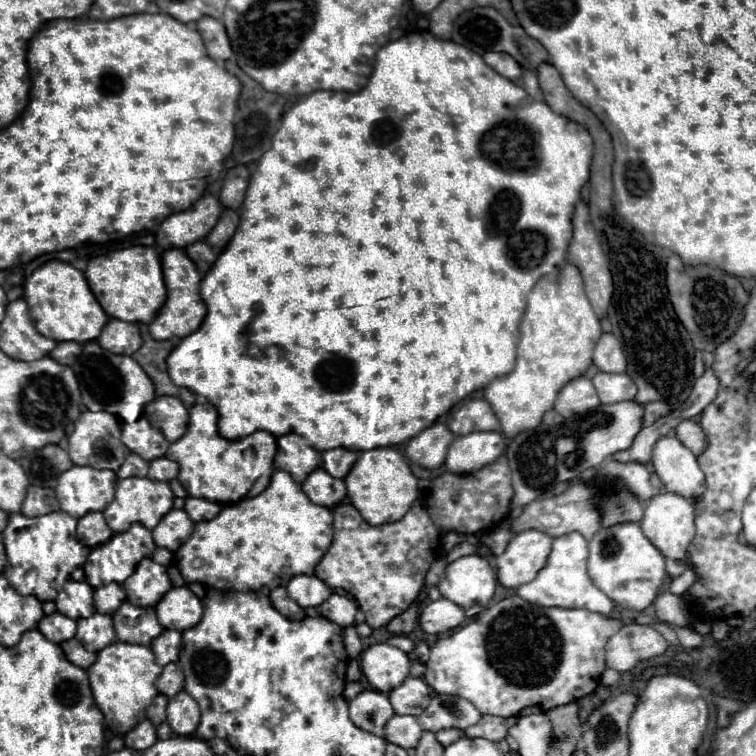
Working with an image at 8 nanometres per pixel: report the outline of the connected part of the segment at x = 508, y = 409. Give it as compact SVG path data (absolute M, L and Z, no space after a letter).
M575 265L559 267L557 275L545 275L527 297L527 311L519 325L521 341L517 345L515 369L485 387L485 399L491 403L507 437L535 429L545 411L553 409L555 397L565 383L581 377L591 365L593 347L599 341L601 323L585 291Z

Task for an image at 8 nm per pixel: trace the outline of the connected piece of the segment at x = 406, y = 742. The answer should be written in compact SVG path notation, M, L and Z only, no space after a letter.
M393 715L385 727L385 739L403 749L417 747L421 733L423 729L419 727L417 719L411 715Z

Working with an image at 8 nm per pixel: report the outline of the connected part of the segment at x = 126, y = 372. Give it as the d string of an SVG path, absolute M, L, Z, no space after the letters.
M95 341L83 345L83 353L77 359L77 367L83 403L91 411L109 411L115 417L121 417L125 423L133 423L141 417L143 407L151 403L151 399L155 399L153 381L147 377L147 373L139 367L139 363L133 357L105 351Z

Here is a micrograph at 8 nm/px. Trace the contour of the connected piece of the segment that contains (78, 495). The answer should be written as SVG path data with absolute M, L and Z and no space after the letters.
M73 465L57 479L57 501L65 513L79 519L89 511L103 511L115 493L117 475L93 467Z

